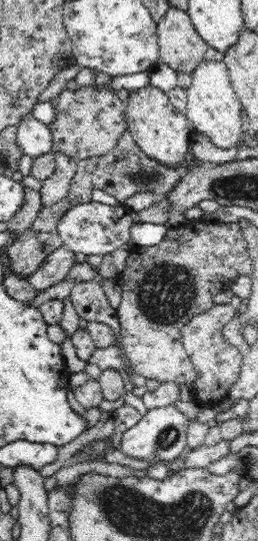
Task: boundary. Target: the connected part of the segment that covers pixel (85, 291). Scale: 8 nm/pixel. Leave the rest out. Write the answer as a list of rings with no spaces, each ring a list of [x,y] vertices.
[[[97,277],[75,284],[69,299],[81,318],[87,319],[89,322],[100,322],[111,327],[116,346],[120,349],[124,359],[123,369],[129,376],[135,373],[128,356],[125,356],[123,350],[122,326],[116,314],[116,309],[108,303],[100,278]]]

